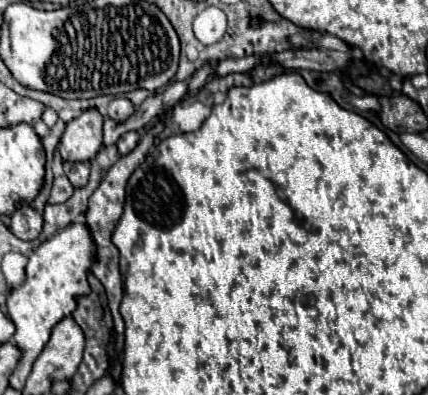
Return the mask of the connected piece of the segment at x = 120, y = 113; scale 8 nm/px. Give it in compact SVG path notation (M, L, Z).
M125 97L113 99L113 101L109 103L109 117L115 119L115 121L125 121L133 111L135 111L135 107L133 107L131 101L127 101Z

